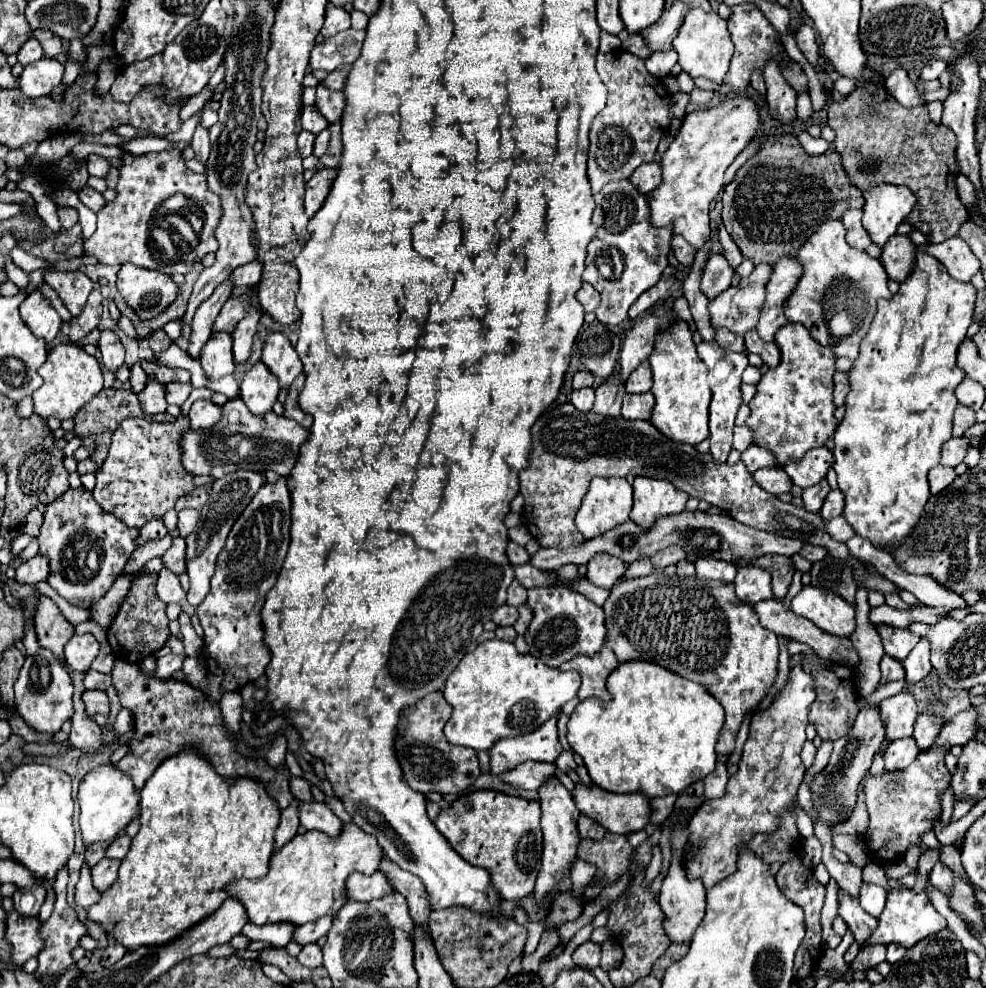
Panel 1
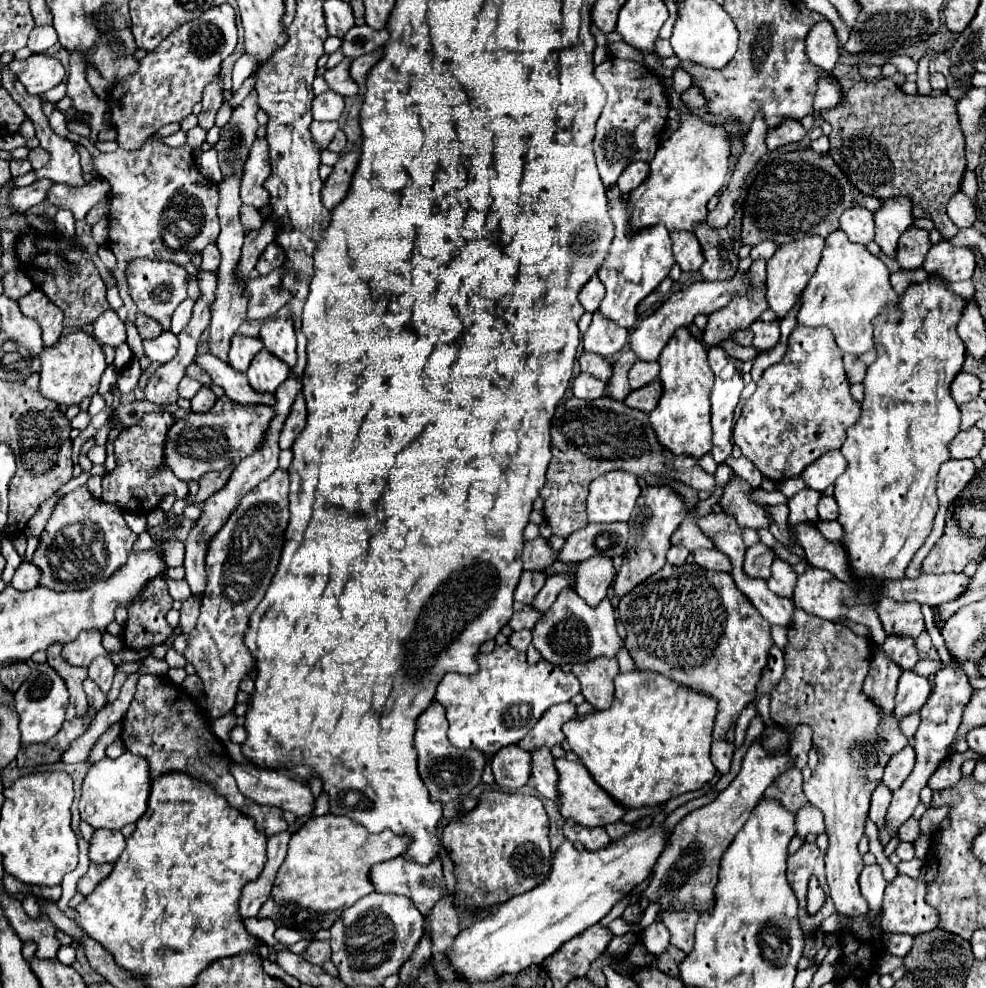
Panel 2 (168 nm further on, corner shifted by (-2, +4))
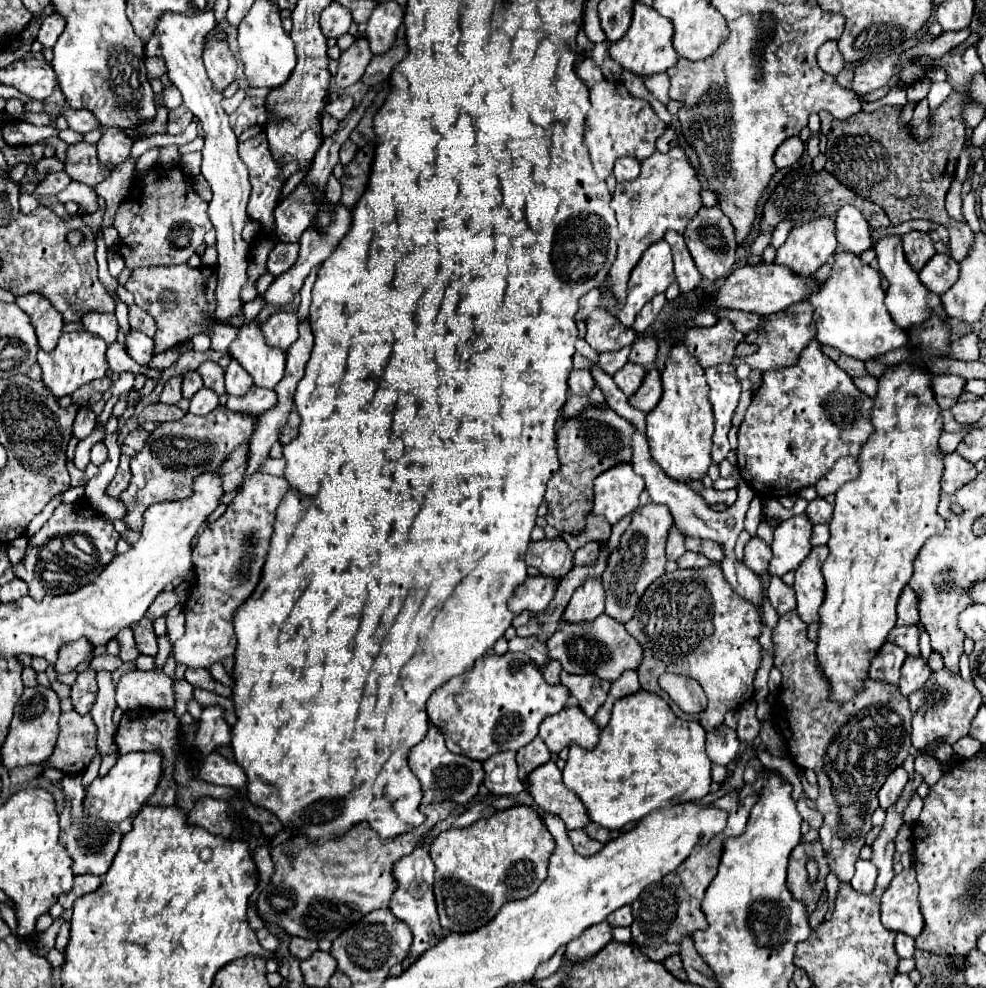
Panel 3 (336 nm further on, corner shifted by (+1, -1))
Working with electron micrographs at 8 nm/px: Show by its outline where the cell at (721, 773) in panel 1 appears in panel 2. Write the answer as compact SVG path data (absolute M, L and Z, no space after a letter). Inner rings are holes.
M715 739L711 745L711 761L719 773L727 773L731 765L731 757L735 751L735 743L727 739Z

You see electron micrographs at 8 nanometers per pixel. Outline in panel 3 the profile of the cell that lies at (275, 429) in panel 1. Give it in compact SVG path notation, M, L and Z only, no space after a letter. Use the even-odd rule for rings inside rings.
M218 406L206 416L186 414L178 422L160 424L148 438L144 450L136 454L136 458L132 458L130 462L132 480L128 490L124 490L124 494L120 496L120 500L128 508L128 516L124 518L128 528L142 528L140 518L152 502L180 500L192 496L192 482L204 472L214 472L234 448L250 440L252 432L254 418L250 414L232 412L226 406Z

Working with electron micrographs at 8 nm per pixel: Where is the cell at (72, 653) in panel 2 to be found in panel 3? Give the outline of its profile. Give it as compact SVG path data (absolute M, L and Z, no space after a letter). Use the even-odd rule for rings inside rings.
M80 638L80 640L60 648L58 662L56 662L54 668L56 668L58 674L68 674L68 672L76 670L78 664L82 664L88 658L92 658L92 652L94 652L92 642L88 642L86 638Z

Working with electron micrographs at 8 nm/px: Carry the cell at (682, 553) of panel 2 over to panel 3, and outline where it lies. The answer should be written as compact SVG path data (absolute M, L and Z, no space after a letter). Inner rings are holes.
M672 528L670 532L670 538L668 538L668 546L666 546L666 558L668 560L678 560L682 554L684 554L684 534L676 528Z

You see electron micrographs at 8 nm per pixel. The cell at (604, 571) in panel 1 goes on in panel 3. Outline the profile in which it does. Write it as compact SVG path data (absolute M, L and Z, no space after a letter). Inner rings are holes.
M590 576L584 580L582 586L574 590L572 600L564 610L564 620L566 622L594 620L602 612L604 612L604 586L598 576Z

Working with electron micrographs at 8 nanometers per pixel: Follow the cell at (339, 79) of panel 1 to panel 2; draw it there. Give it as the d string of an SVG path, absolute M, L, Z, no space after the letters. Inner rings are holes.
M383 47L377 49L375 53L367 53L367 55L363 55L363 57L357 57L357 59L351 63L351 77L353 77L353 81L355 81L361 89L365 89L367 73L369 73L369 69L379 61L379 57L383 57Z

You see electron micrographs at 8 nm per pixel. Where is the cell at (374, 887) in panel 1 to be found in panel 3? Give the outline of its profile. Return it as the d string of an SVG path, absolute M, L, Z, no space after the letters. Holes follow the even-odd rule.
M480 802L470 804L470 806L464 810L464 814L452 816L452 818L448 818L448 820L436 824L436 826L422 838L422 842L414 848L412 854L400 858L400 860L394 864L394 870L392 870L392 872L394 872L394 880L396 880L396 890L394 890L394 894L392 894L390 908L392 908L394 916L400 918L400 920L404 920L404 922L408 924L408 928L412 930L412 934L414 934L412 948L410 948L408 956L404 958L402 968L408 968L410 964L414 964L426 950L430 950L432 946L436 946L436 942L440 942L440 940L446 936L446 932L442 930L442 926L440 926L440 922L438 922L438 912L436 912L436 898L434 898L434 870L436 870L436 866L434 866L432 858L430 858L430 844L432 844L432 840L434 840L440 832L444 832L444 830L448 830L448 828L452 828L452 826L454 826L454 828L470 826L470 824L476 822L478 818L492 816L494 812L496 812L494 808L484 806L484 804L480 804Z

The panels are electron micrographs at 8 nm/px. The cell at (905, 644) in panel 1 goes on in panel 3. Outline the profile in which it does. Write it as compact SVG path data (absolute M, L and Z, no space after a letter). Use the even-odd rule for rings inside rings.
M906 586L898 598L898 620L896 626L916 626L920 622L918 618L918 598L916 592Z

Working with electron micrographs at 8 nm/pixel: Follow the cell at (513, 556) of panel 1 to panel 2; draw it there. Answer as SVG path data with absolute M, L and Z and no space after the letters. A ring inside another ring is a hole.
M537 537L537 539L525 543L521 559L523 559L523 565L525 565L527 571L543 571L559 559L559 551L555 551L547 543L547 539Z

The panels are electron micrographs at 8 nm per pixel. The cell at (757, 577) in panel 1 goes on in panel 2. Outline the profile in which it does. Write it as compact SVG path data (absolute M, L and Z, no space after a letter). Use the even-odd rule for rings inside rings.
M759 543L759 545L751 545L751 549L747 549L745 553L745 573L749 577L755 577L755 579L769 579L769 573L771 573L771 563L773 563L775 555L773 551Z

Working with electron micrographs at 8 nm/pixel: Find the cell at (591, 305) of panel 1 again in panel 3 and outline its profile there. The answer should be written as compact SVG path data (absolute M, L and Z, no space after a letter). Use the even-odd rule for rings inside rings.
M592 288L590 292L586 292L580 298L580 310L578 310L578 318L580 320L586 320L588 314L598 308L598 298L600 298L600 290L598 288Z

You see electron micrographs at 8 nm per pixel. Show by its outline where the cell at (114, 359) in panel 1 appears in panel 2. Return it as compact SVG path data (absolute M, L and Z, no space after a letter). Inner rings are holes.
M107 309L103 315L99 315L97 321L93 323L93 329L95 339L103 345L119 347L121 343L125 343L125 325L113 309Z

